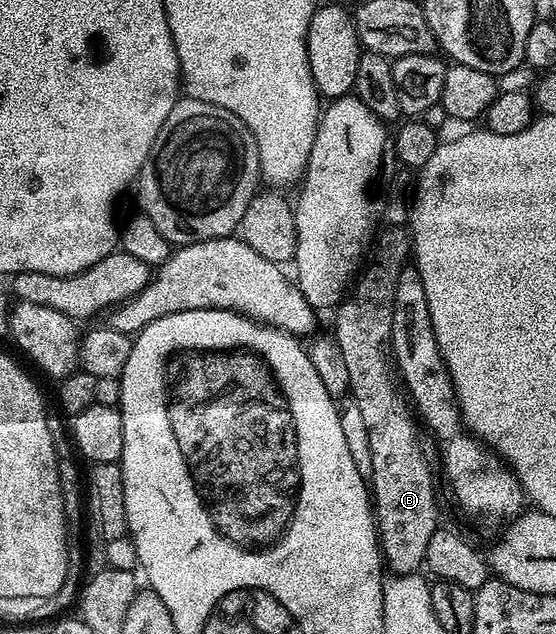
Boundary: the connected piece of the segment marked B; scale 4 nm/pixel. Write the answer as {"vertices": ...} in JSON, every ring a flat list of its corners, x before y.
{"vertices":[[388,227,385,230,384,234,381,232,375,238,372,262,370,257,368,270,367,265,363,270,364,278,362,273,351,292,335,306,334,338,346,361,351,400,362,413,370,441,373,468,370,500,383,560,389,570,414,573,424,565,426,543,430,543,430,535,434,535,438,528,436,493,432,487,428,463,416,442,416,429,412,426,414,419,409,406,394,377,392,382,388,374,390,357,385,349,392,340,394,291,401,269,409,264,413,252,412,238,409,230,404,227]]}

